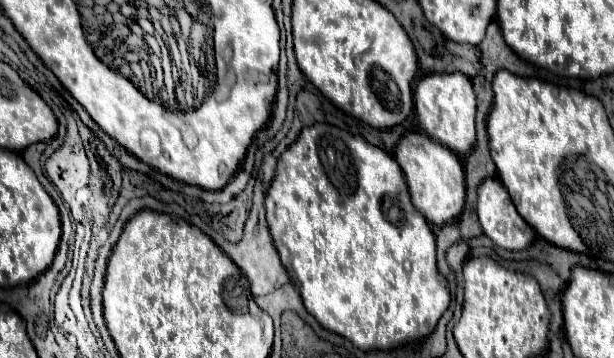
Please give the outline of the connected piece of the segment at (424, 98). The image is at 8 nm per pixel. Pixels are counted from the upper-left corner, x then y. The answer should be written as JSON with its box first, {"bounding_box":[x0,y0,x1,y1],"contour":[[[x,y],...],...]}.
{"bounding_box":[415,74,475,154],"contour":[[[429,74],[415,86],[415,114],[427,136],[445,144],[457,154],[467,154],[475,144],[475,92],[471,80],[461,74]]]}

